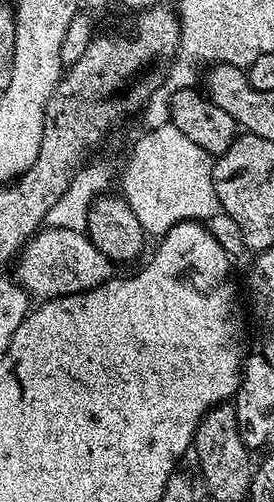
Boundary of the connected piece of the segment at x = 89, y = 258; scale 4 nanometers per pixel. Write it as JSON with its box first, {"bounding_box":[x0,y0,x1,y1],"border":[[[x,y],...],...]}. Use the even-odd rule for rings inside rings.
{"bounding_box":[17,227,113,301],"border":[[[47,227],[40,229],[23,244],[18,256],[19,275],[17,274],[17,282],[28,296],[34,297],[36,300],[46,301],[56,299],[59,295],[76,295],[79,291],[91,291],[95,287],[99,287],[102,283],[112,278],[113,263],[107,259],[105,253],[97,249],[94,244],[83,231],[70,231],[69,229],[61,229],[60,227]]]}

